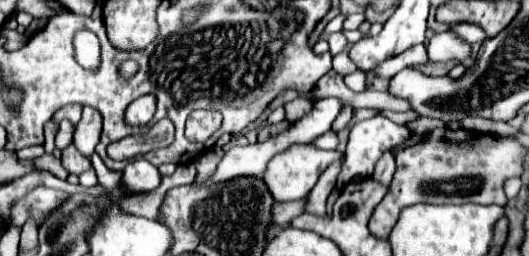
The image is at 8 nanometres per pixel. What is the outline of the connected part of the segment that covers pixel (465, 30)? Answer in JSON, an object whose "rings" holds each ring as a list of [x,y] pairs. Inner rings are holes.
{"rings":[[[456,24],[456,26],[450,26],[448,30],[460,34],[460,38],[464,38],[464,42],[470,42],[470,44],[474,44],[474,42],[484,42],[484,40],[486,40],[486,34],[484,34],[482,28],[476,26],[476,24]]]}

